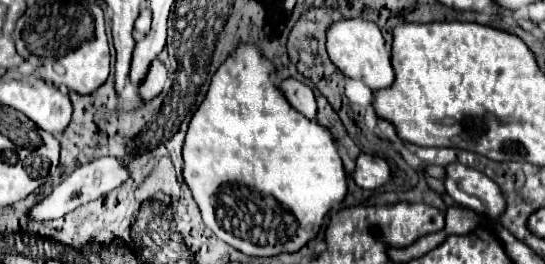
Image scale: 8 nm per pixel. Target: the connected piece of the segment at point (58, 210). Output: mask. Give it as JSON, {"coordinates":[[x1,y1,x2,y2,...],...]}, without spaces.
{"coordinates":[[117,158,93,160,93,162,73,170,59,186,55,186,51,190,51,194,47,194,43,200,33,204,33,208,29,210,29,218,35,220,35,222,49,222,49,220,61,218,61,216,73,212,75,208,79,208,79,206,83,206,83,204,87,204,91,200,97,200,97,198,109,194,113,188,117,188,125,180,127,180,127,166,123,166]]}

